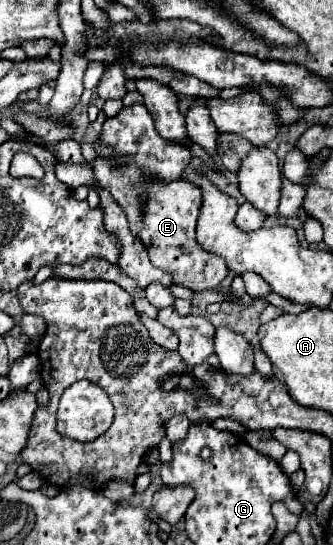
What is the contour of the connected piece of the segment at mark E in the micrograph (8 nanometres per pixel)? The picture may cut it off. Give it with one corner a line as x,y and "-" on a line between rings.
149,179
139,195
143,197
143,227
139,237
149,251
151,263
163,271
169,271
179,285
193,291
217,289
229,275
229,269
221,257
203,251
195,239
195,225
201,209
199,187
185,179
173,181
169,185
161,183
159,179

